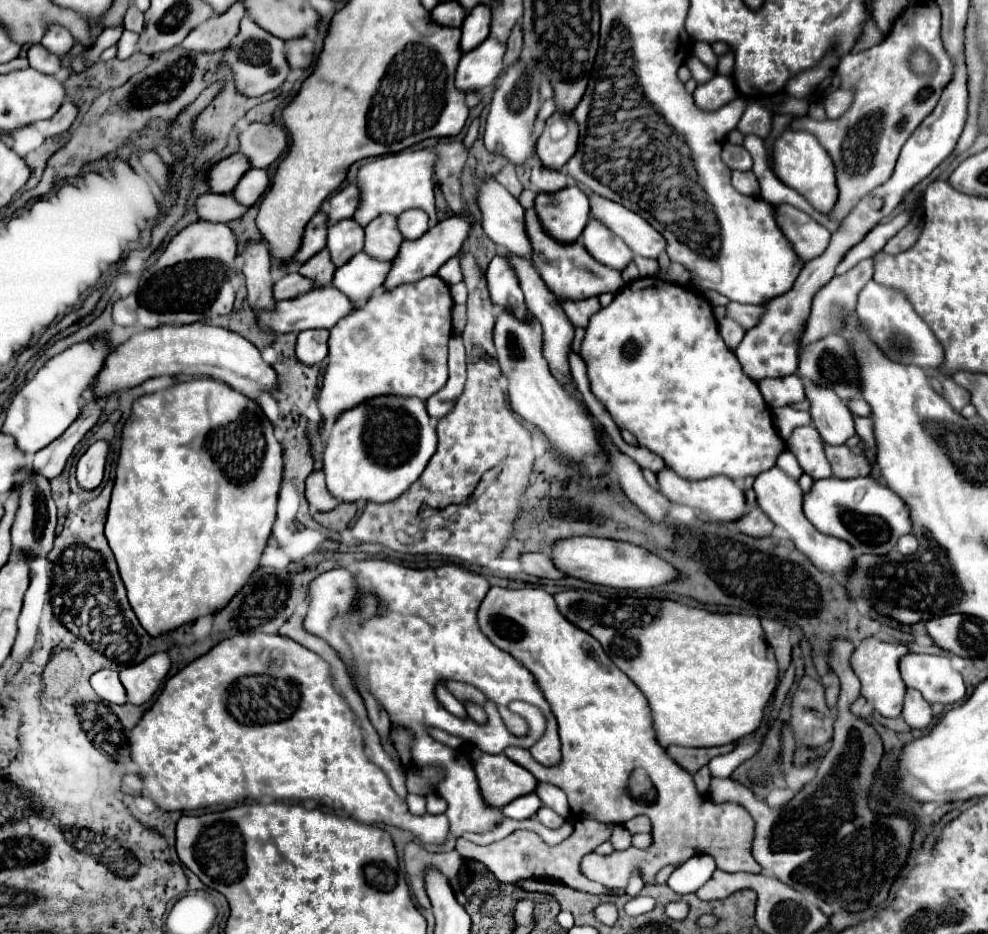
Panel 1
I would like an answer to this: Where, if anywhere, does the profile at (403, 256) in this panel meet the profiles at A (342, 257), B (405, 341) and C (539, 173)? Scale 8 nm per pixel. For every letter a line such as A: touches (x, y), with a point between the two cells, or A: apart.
A: apart
B: touches (409, 283)
C: apart

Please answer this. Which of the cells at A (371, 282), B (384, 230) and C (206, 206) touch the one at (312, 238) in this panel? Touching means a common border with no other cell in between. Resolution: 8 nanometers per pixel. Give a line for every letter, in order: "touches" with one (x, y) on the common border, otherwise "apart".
A: apart
B: apart
C: apart

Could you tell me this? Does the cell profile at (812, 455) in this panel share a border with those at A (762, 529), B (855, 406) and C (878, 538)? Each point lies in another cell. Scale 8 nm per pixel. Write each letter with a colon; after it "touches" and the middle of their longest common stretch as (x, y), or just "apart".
A: apart
B: apart
C: touches (823, 478)

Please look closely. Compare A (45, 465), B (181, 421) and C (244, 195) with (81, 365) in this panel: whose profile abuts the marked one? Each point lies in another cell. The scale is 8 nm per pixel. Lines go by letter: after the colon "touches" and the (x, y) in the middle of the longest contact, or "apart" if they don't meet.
A: touches (60, 435)
B: apart
C: apart

